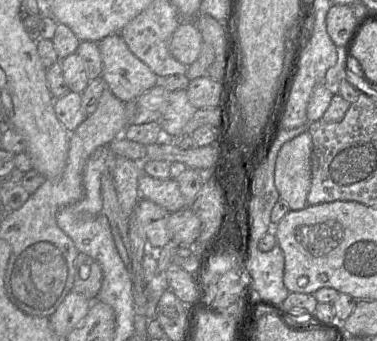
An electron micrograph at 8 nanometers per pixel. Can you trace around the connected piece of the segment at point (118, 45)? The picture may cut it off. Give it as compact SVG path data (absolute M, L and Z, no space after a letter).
M111 34L97 42L101 58L101 77L112 93L128 102L159 82L159 77L136 55L119 34Z

